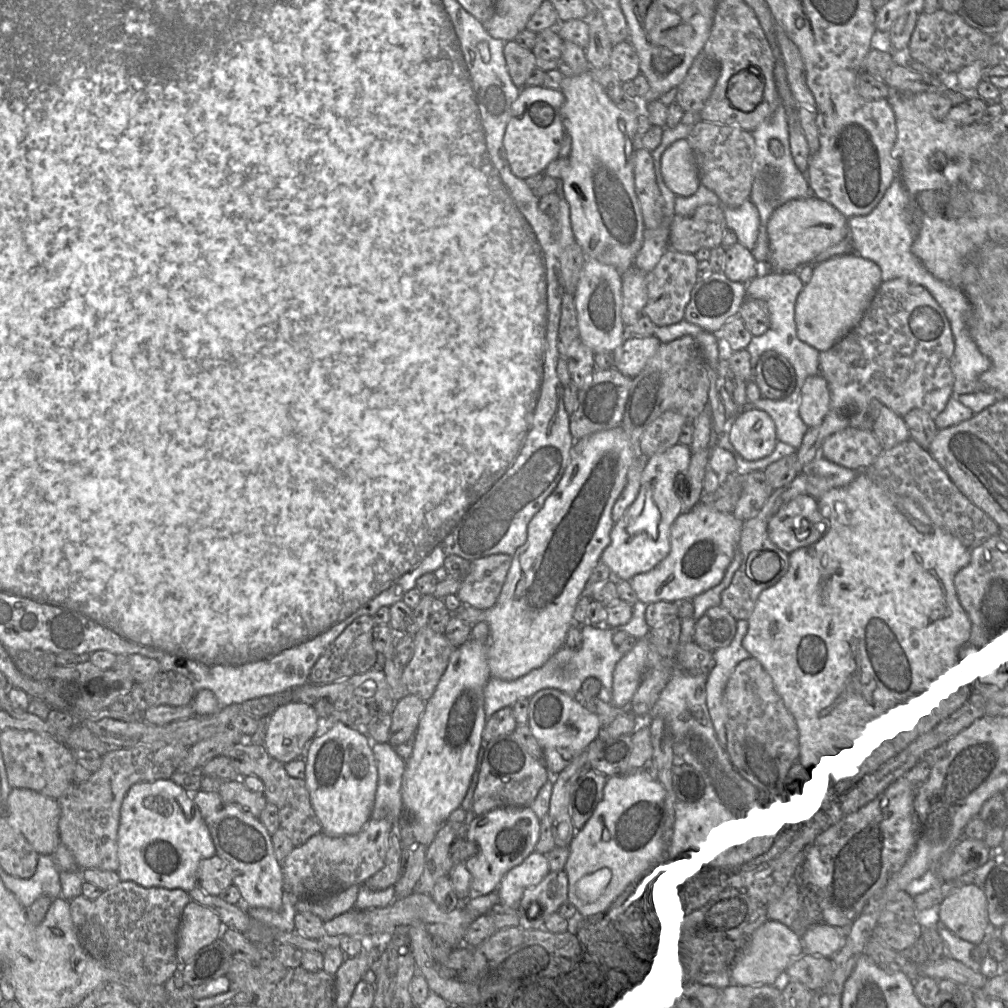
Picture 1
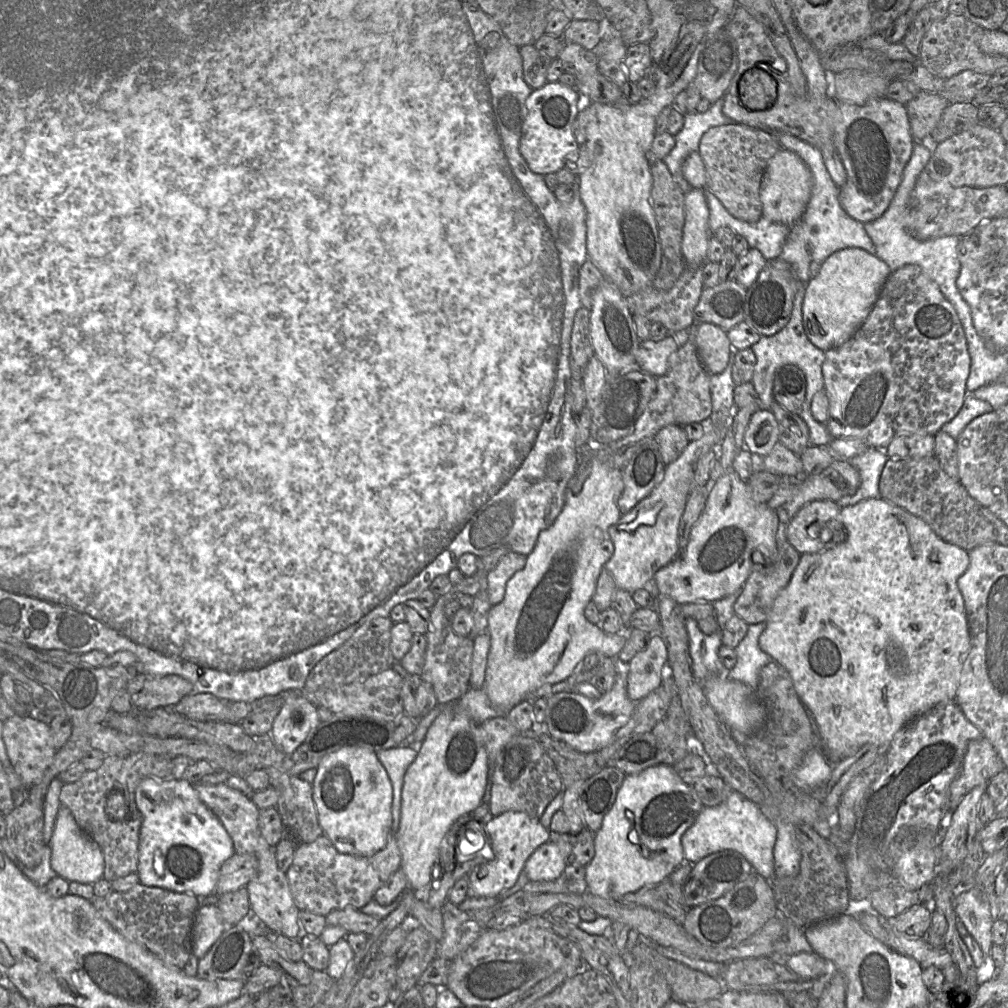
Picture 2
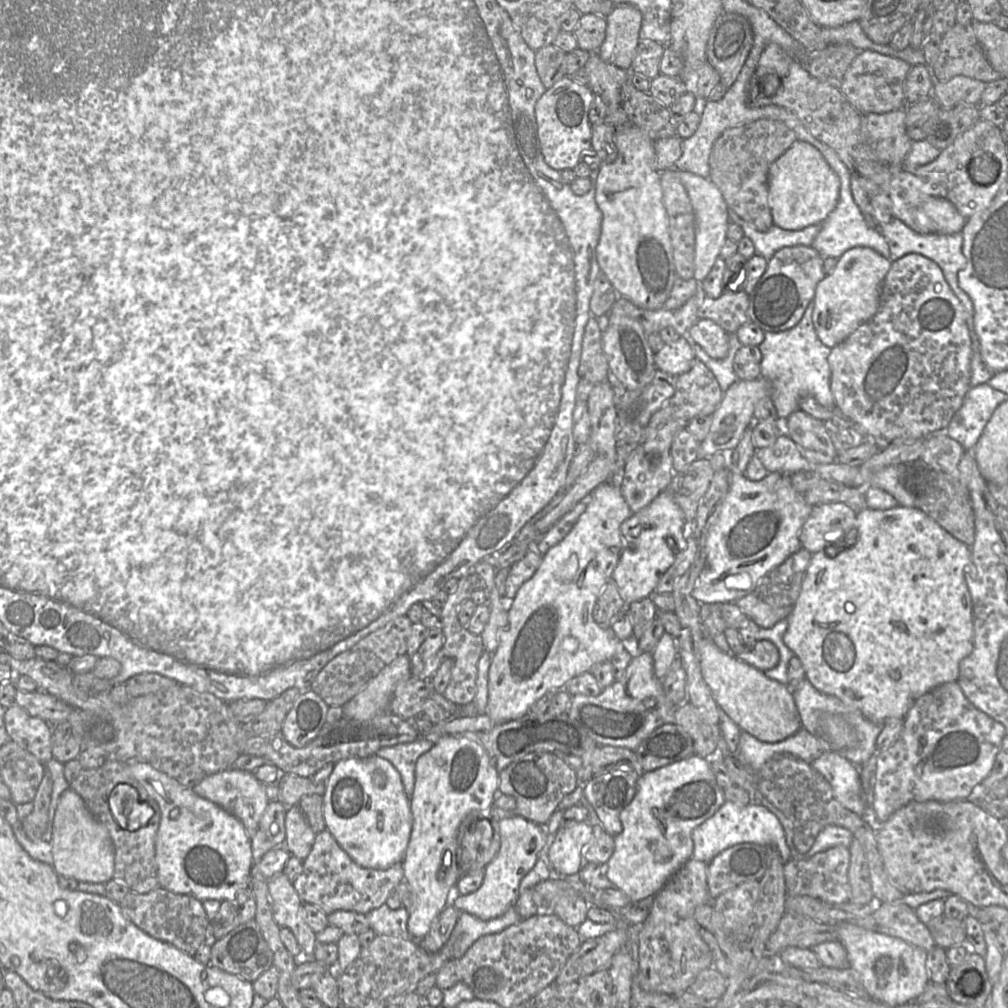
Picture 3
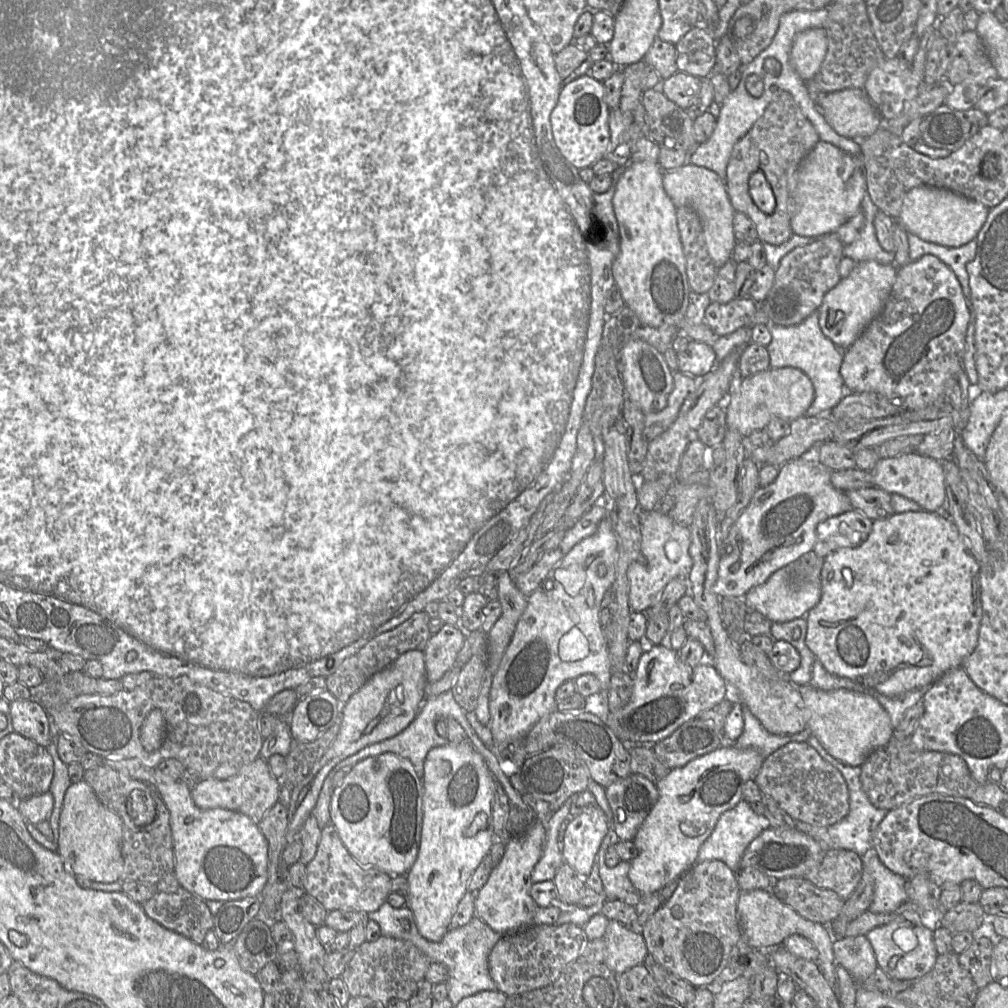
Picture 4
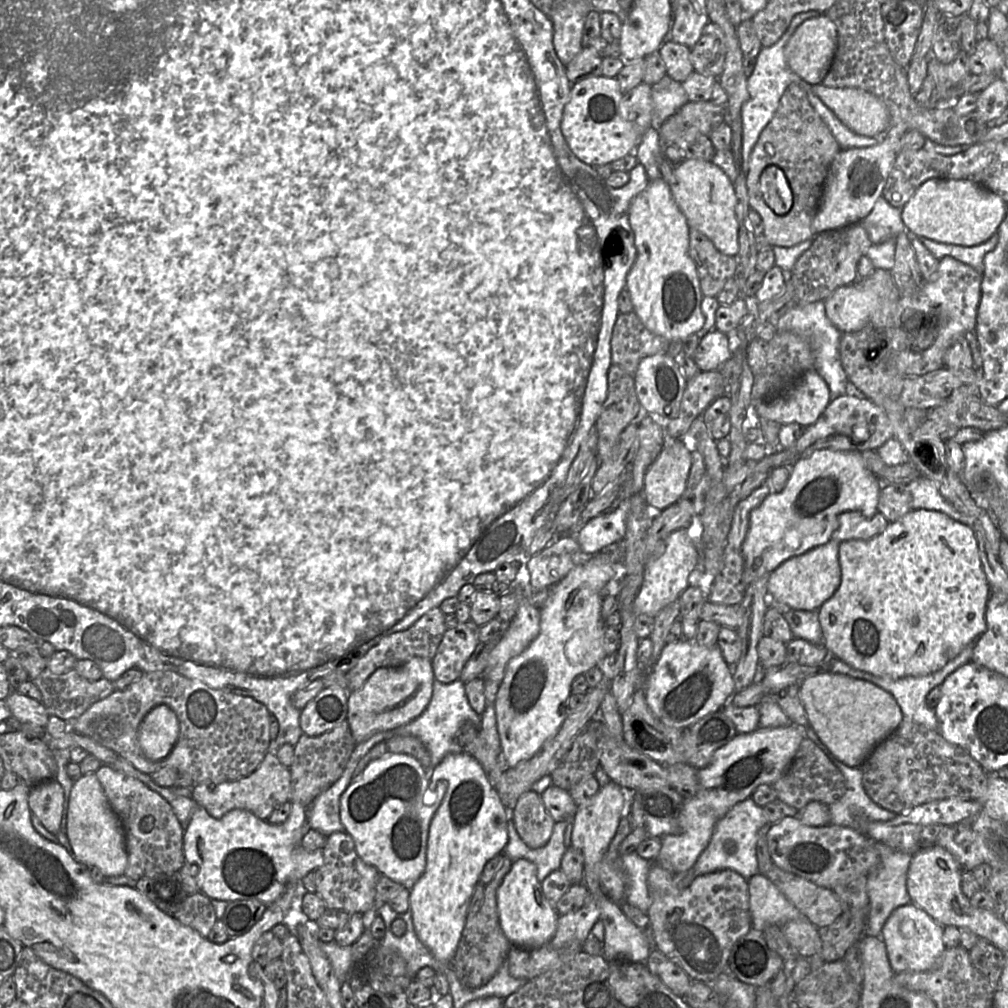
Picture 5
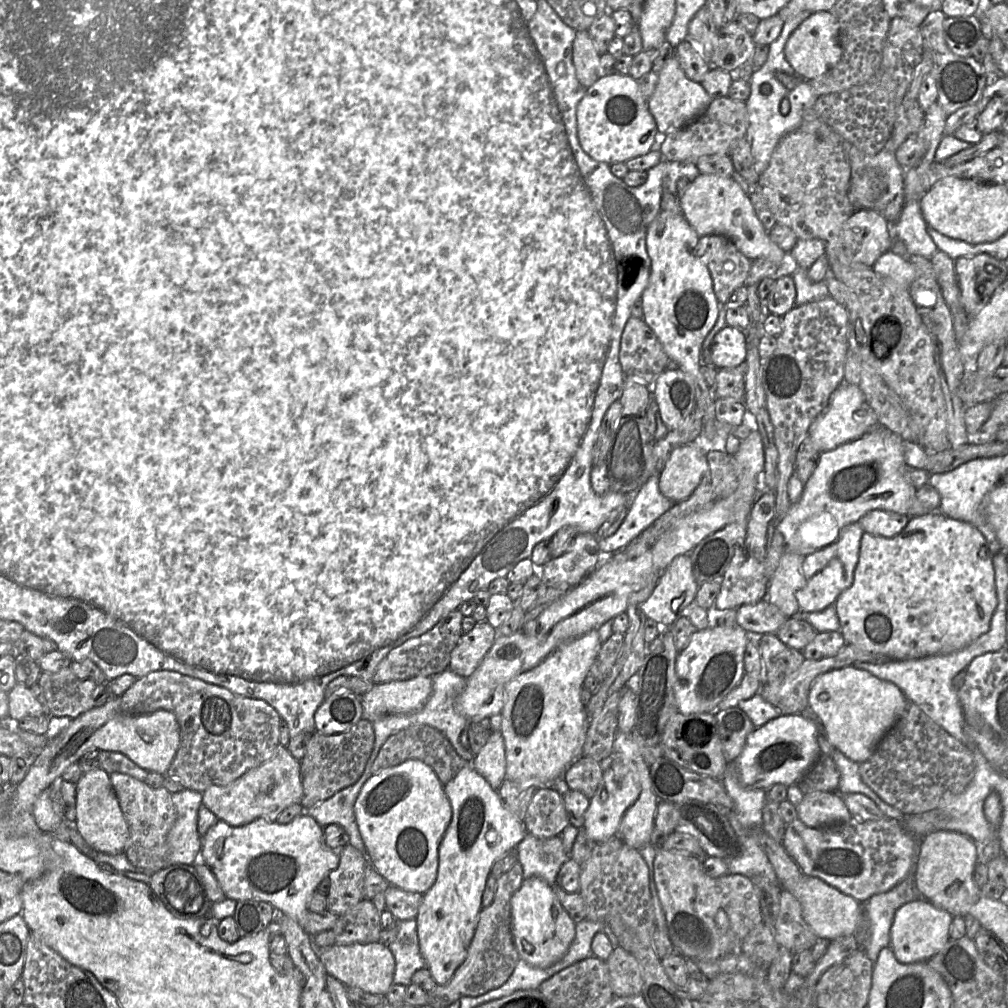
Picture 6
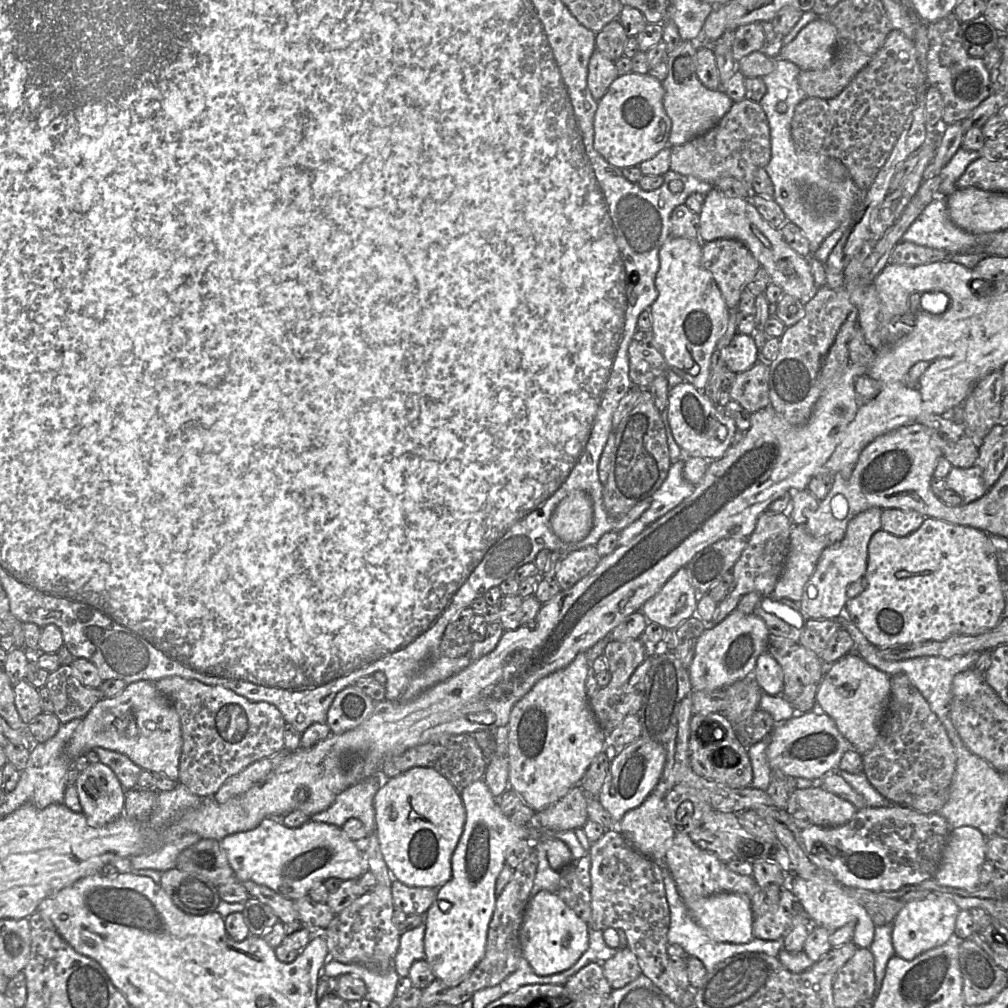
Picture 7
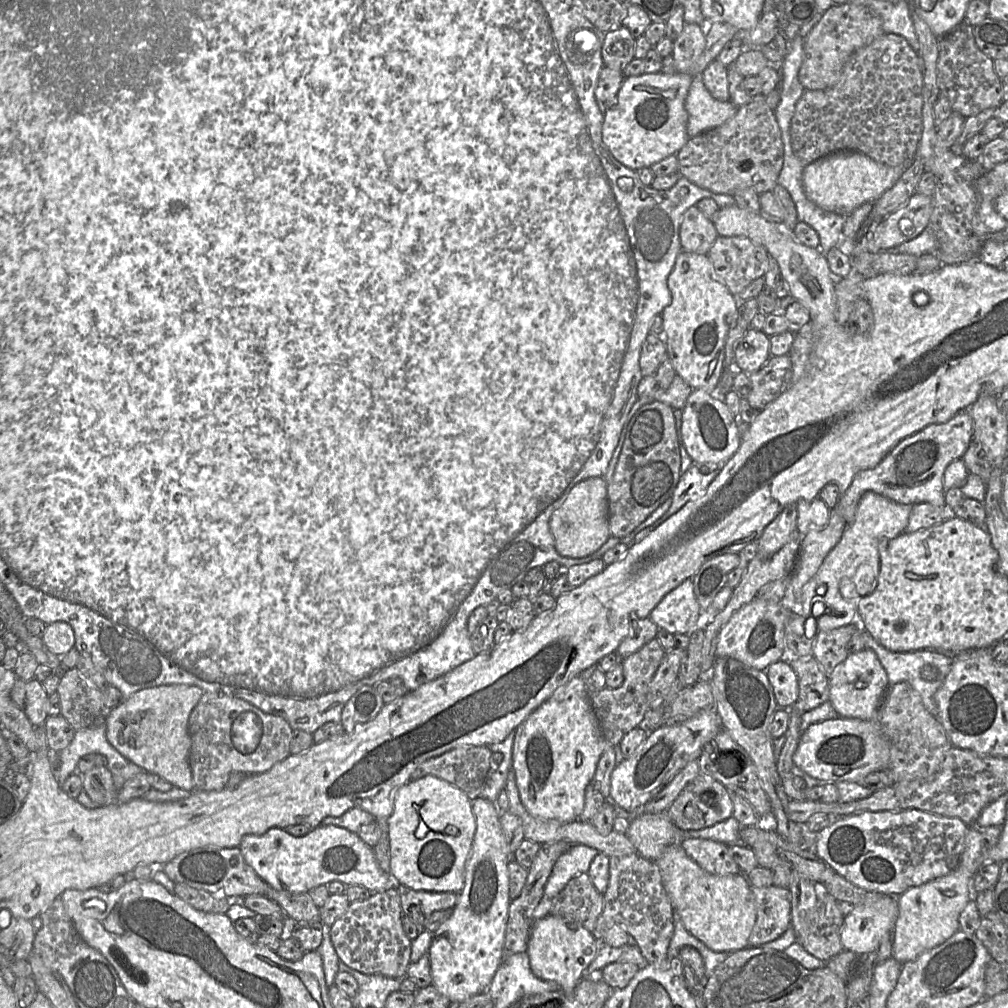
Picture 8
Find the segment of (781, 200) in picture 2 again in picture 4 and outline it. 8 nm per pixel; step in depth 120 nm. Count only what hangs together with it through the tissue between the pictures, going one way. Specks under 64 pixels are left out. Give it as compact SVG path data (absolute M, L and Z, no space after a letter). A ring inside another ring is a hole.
M819 141L795 172L795 191L790 193L790 225L794 234L820 236L835 232L861 209L866 179L861 157Z

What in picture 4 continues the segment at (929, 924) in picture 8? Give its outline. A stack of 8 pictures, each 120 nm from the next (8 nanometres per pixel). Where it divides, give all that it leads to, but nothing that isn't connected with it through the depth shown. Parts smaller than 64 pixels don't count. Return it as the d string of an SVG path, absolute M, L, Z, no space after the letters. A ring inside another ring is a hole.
M901 914L889 923L876 927L866 934L878 964L889 977L908 980L927 975L935 966L938 953L934 942L934 931L921 923L905 919Z

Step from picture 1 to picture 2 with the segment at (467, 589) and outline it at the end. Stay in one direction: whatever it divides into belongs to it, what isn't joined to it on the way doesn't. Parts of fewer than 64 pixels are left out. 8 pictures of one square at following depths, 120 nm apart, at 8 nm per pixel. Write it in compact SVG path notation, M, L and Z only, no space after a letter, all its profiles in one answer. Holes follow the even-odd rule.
M509 552L486 574L486 590L492 606L503 600L507 583L517 572L525 567L526 562L527 556Z

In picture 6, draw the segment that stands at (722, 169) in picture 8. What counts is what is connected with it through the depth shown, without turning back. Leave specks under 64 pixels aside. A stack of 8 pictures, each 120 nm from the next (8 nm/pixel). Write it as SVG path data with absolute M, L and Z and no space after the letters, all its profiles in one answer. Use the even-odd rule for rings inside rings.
M729 97L715 98L697 119L665 135L661 145L662 157L667 161L695 164L702 156L729 155L731 144L746 136L748 126L749 117L744 101Z

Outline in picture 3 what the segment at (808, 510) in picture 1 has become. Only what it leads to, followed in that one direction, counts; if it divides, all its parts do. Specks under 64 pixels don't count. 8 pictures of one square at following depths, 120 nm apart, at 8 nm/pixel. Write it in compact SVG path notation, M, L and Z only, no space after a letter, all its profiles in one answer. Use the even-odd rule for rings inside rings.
M842 502L813 506L799 534L802 547L813 554L840 541L845 541L841 547L853 545L857 539L856 516L857 511ZM851 529L852 536L847 538Z

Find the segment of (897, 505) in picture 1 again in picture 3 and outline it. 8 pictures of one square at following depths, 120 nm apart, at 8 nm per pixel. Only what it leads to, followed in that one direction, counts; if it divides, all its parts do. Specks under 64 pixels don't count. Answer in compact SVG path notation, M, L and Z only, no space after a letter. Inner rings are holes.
M900 504L887 510L866 507L857 511L856 527L857 539L853 545L840 546L830 555L825 551L812 554L799 597L786 618L788 628L783 635L783 642L800 660L805 678L817 690L837 697L845 706L859 711L870 721L884 723L891 718L904 719L921 696L943 683L957 681L961 661L973 651L973 604L965 579L966 568L971 561L971 547L952 536L924 511Z

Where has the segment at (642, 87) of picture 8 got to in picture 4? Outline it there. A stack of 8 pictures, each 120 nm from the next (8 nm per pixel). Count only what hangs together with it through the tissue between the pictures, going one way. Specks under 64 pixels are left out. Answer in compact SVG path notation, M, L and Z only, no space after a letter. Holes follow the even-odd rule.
M585 75L562 86L557 103L550 115L552 137L561 155L578 169L591 168L594 162L605 158L604 155L610 142L610 111L611 108L604 99L603 82Z

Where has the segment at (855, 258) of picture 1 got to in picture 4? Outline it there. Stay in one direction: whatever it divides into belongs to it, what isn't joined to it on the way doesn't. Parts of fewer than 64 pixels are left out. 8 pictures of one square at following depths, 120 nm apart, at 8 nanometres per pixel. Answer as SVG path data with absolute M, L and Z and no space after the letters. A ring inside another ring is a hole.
M875 260L857 262L847 277L829 290L819 308L819 326L834 344L847 349L883 311L897 276L895 264Z

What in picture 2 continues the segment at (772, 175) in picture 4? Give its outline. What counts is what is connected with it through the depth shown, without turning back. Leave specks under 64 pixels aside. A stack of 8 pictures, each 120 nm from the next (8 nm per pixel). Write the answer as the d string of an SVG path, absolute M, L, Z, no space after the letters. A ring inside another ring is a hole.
M725 124L707 130L698 153L706 171L705 188L715 195L728 212L739 220L757 222L763 216L760 187L769 160L783 149L772 133L739 124Z

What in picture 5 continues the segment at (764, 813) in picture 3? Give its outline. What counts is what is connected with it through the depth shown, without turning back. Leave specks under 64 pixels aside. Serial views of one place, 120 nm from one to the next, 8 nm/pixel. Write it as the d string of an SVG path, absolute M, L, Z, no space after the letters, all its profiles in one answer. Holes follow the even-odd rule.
M751 797L735 804L717 823L711 840L692 867L699 875L721 870L733 870L747 880L758 874L756 855L758 833L769 822L763 813L763 807L757 805Z

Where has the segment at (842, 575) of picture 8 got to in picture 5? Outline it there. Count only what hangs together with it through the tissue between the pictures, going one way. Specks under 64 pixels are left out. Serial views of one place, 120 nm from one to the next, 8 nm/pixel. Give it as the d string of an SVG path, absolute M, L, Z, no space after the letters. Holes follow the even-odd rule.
M830 540L778 566L768 576L769 601L773 599L787 604L792 610L818 610L835 593L841 583L840 543Z

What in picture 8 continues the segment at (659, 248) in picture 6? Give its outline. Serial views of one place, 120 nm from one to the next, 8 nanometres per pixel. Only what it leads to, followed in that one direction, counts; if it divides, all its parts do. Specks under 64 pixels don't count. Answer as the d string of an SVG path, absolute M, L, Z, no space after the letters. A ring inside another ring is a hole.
M682 250L667 284L672 301L661 313L667 358L691 388L711 393L724 371L725 343L737 323L740 300L720 280L704 254Z

